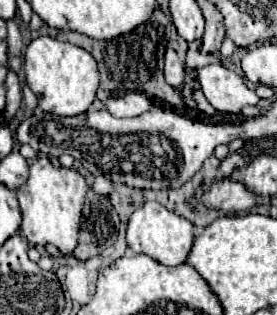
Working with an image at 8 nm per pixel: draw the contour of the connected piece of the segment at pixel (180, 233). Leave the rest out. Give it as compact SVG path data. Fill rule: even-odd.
M147 201L141 209L137 209L127 227L127 245L135 253L145 253L153 259L157 259L163 265L181 265L187 261L187 255L191 251L191 243L195 241L193 235L193 223L181 215L175 215L173 211L167 211L163 205Z

